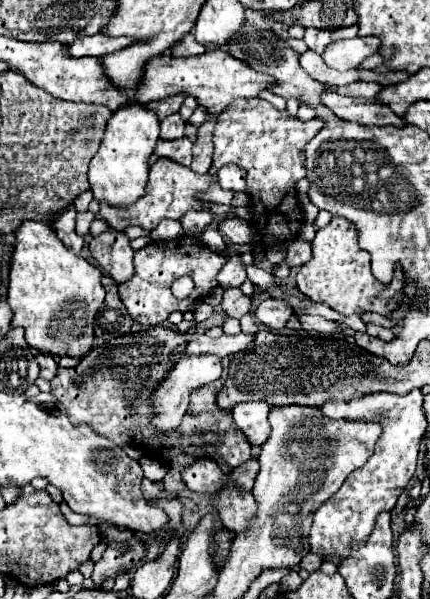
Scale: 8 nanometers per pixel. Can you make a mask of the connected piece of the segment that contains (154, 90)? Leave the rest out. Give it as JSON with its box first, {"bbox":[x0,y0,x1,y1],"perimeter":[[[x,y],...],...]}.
{"bbox":[136,49,276,115],"perimeter":[[[224,49],[206,51],[204,55],[188,57],[188,59],[160,55],[160,57],[154,57],[146,65],[142,83],[136,93],[136,101],[148,103],[148,101],[158,101],[158,99],[164,99],[164,97],[170,97],[176,93],[186,93],[186,95],[196,97],[198,103],[204,105],[210,115],[218,115],[226,107],[230,107],[236,99],[254,99],[254,97],[258,97],[260,91],[268,91],[274,85],[276,85],[276,81],[270,75],[254,71],[244,61],[232,57]]]}

